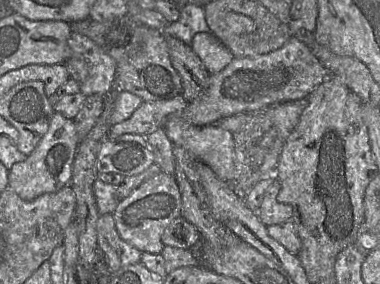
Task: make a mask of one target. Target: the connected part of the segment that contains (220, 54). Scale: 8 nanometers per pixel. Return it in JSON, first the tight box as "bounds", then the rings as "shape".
{"bounds":[190,32,234,74],"shape":[[[211,32],[196,33],[190,47],[210,74],[220,72],[234,58],[231,51]]]}

